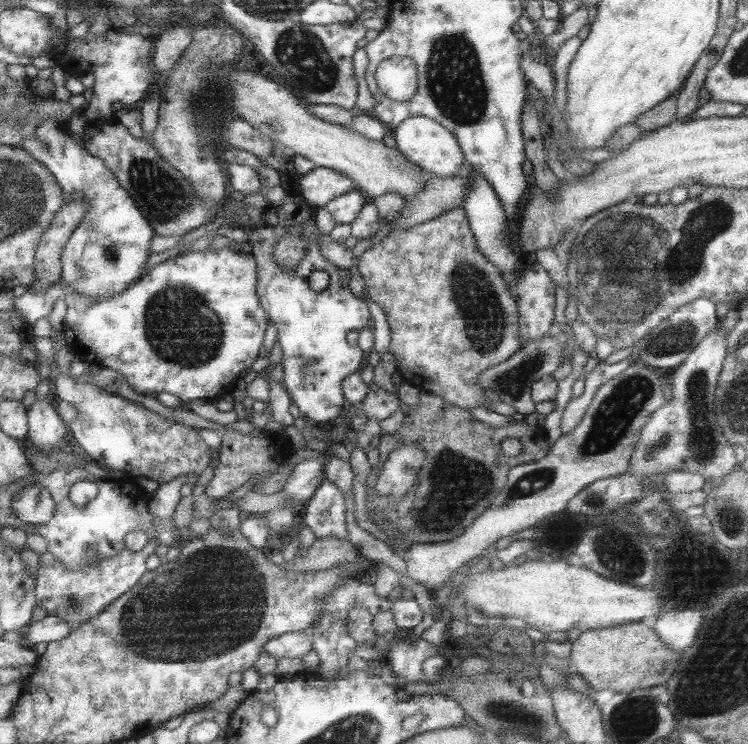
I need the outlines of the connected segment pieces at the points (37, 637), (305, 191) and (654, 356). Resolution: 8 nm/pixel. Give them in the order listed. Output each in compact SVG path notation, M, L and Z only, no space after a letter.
M47 615L29 625L28 631L23 638L23 643L33 648L35 644L61 640L72 632L73 626L70 626L69 622L65 622L62 618L57 618L55 615Z
M315 166L311 171L302 175L300 180L302 195L316 209L354 189L354 182L346 177L346 174L325 167Z
M696 298L691 302L679 306L667 318L664 318L657 326L654 326L638 344L638 357L636 363L645 367L670 371L689 354L695 345L707 336L710 330L718 324L718 317L715 313L715 303L706 298Z

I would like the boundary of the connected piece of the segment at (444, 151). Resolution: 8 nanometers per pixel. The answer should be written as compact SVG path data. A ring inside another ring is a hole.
M410 117L394 130L391 130L390 133L393 135L397 150L405 155L411 163L423 170L427 170L432 176L439 179L457 176L460 166L464 162L463 153L453 133L445 130L437 122L433 122L429 118Z

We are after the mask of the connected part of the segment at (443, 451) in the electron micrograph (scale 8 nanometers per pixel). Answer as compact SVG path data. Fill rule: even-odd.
M423 392L420 393L420 402L417 402L415 407L409 406L408 415L402 420L402 426L393 434L380 433L378 441L376 450L378 451L380 464L383 464L390 450L395 445L417 444L419 446L421 444L423 446L423 455L425 455L419 473L416 475L417 480L415 481L418 484L413 489L414 495L411 502L411 510L406 516L399 518L397 513L395 513L396 505L401 502L401 499L399 501L391 501L391 499L377 495L368 500L365 498L365 510L368 511L367 518L371 519L373 524L376 524L377 521L374 515L380 516L385 521L385 527L383 529L379 527L379 529L387 539L392 540L390 549L398 556L402 556L402 552L407 551L413 542L419 544L433 542L435 544L443 542L443 540L449 540L449 538L455 538L463 530L463 526L474 522L475 518L478 518L487 507L491 506L491 502L497 497L499 490L503 487L507 472L513 466L536 462L549 451L544 433L541 430L536 432L524 422L517 424L511 421L510 424L502 427L492 427L471 417L469 409L458 408L446 403L441 397ZM511 436L521 442L522 453L515 457L503 457L500 452L500 442L505 437ZM374 508L378 508L381 514L371 514L370 511L373 511Z

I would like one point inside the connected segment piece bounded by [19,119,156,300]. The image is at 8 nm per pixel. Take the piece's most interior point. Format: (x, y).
(109, 252)

